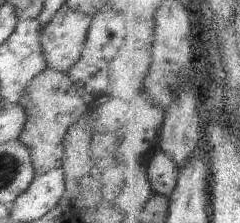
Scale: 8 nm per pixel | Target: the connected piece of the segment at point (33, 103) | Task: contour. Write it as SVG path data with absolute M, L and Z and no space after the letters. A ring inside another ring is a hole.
M51 67L36 75L25 88L19 105L27 117L18 139L29 149L35 174L44 174L49 170L62 167L64 157L63 139L67 129L76 122L82 122L87 104L79 96L67 73L55 71Z

